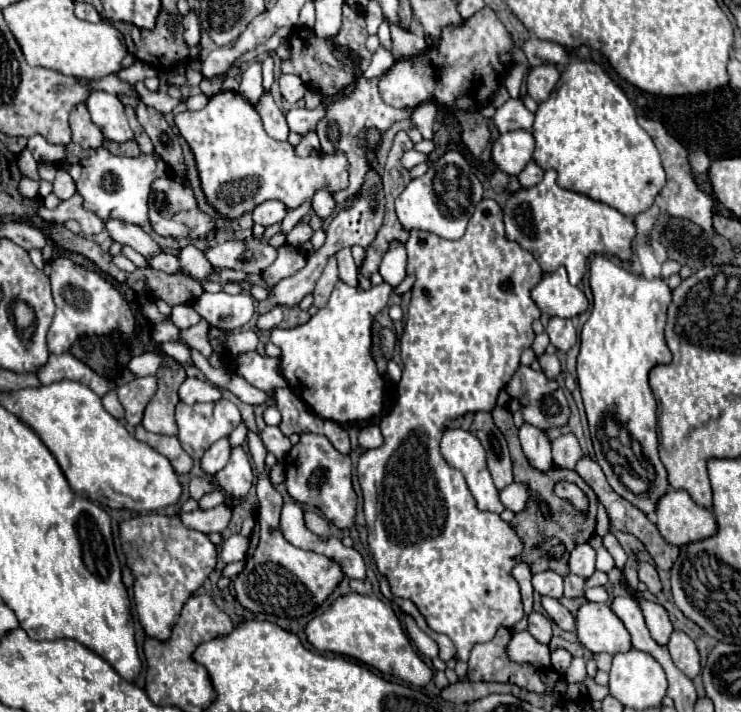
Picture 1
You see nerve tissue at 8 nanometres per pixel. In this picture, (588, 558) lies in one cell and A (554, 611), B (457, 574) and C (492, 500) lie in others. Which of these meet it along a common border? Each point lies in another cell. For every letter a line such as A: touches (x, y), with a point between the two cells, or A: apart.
A: apart
B: apart
C: apart

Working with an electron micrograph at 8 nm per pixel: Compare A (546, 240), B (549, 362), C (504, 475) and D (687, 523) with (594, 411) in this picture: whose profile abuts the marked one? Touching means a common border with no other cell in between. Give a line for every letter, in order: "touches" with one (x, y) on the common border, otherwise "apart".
A: touches (594, 256)
B: apart
C: apart
D: touches (660, 500)

